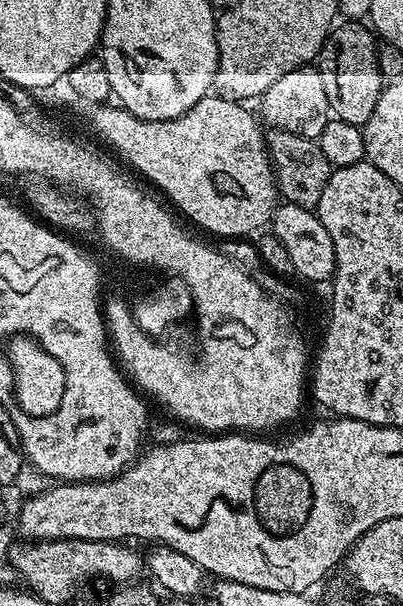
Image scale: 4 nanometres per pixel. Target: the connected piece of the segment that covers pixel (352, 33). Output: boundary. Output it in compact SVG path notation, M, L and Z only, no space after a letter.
M348 19L343 23L345 25L337 24L329 33L318 58L318 68L331 116L337 121L363 127L370 115L374 115L374 107L378 107L380 92L386 84L380 70L378 37L359 20Z

